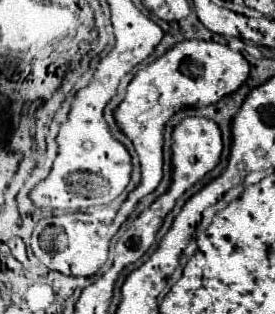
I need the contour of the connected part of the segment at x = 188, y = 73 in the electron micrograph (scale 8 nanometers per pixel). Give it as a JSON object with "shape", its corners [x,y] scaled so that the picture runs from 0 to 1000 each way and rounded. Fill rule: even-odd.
{"shape":[[[669,127],[669,134],[647,134],[633,153],[618,153],[604,172],[589,172],[582,185],[567,185],[560,197],[545,197],[538,210],[524,210],[465,268],[465,287],[444,312],[444,325],[429,331],[415,369],[444,408],[444,420],[480,446],[487,459],[487,478],[495,490],[516,503],[509,516],[509,580],[502,592],[465,618],[465,637],[444,650],[444,662],[429,669],[429,701],[458,707],[458,694],[473,688],[480,675],[480,656],[473,643],[502,643],[516,624],[545,618],[553,605],[567,605],[567,592],[582,586],[589,573],[589,420],[596,420],[596,395],[665,341],[724,338],[724,325],[735,325],[742,338],[749,331],[778,331],[793,325],[807,306],[836,299],[836,293],[858,293],[880,261],[902,248],[902,229],[909,229],[909,204],[902,191],[873,172],[873,166],[851,166],[836,159],[829,146],[800,140],[800,134],[735,134],[735,127]]]}

